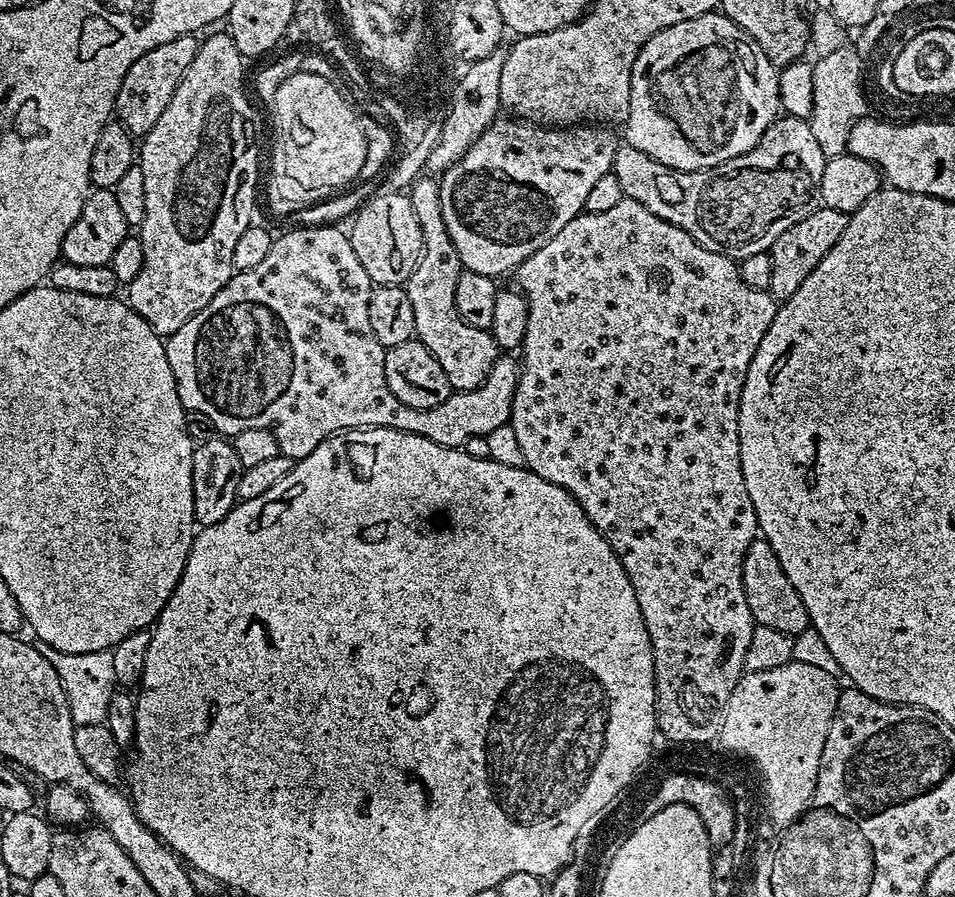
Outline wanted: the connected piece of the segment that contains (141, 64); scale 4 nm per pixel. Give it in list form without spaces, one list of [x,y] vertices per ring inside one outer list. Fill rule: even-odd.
[[[195,35],[179,36],[174,38],[174,42],[162,42],[162,46],[154,46],[154,50],[142,54],[142,58],[138,58],[138,62],[134,62],[130,70],[126,70],[126,78],[122,78],[122,86],[116,96],[114,112],[133,137],[144,137],[152,129],[154,122],[162,118],[162,110],[166,110],[170,98],[174,98],[178,82],[182,82],[199,49],[200,40]]]

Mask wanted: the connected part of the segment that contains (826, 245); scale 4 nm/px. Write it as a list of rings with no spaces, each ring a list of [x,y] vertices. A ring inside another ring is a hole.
[[[817,206],[810,214],[806,214],[806,218],[802,218],[802,222],[794,222],[794,226],[790,226],[790,230],[786,230],[786,234],[782,234],[770,245],[773,270],[767,291],[772,293],[772,297],[777,302],[791,298],[798,290],[798,286],[802,286],[802,282],[806,282],[806,278],[810,278],[810,274],[818,266],[818,262],[822,262],[822,258],[826,258],[826,254],[830,254],[830,250],[834,250],[834,242],[838,242],[838,238],[842,238],[842,234],[846,230],[848,217],[849,213]]]

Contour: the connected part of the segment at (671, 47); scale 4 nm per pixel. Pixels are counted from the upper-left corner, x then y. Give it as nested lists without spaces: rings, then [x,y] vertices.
[[[719,10],[706,12],[698,18],[690,18],[669,28],[663,28],[649,38],[646,43],[640,45],[640,52],[636,55],[636,61],[632,63],[630,98],[628,99],[628,111],[626,113],[626,119],[628,119],[627,143],[633,144],[638,150],[642,150],[642,154],[650,154],[650,158],[654,158],[659,164],[665,164],[683,172],[693,172],[710,166],[718,166],[730,158],[736,158],[738,154],[744,154],[746,150],[750,150],[760,141],[762,134],[774,119],[774,113],[772,113],[774,92],[771,87],[768,89],[767,70],[769,71],[764,57],[760,55],[752,41],[744,35],[744,31],[734,21]]]

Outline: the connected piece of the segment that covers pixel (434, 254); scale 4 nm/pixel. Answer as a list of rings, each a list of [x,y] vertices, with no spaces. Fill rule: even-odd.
[[[421,174],[410,189],[410,199],[414,214],[418,214],[418,224],[424,231],[424,253],[420,256],[414,274],[407,282],[410,306],[414,306],[415,339],[421,340],[438,358],[450,386],[457,392],[474,390],[486,382],[498,355],[496,339],[487,328],[475,328],[466,323],[454,306],[454,286],[462,271],[460,255],[446,230],[446,218],[442,218],[440,185],[431,175]]]

